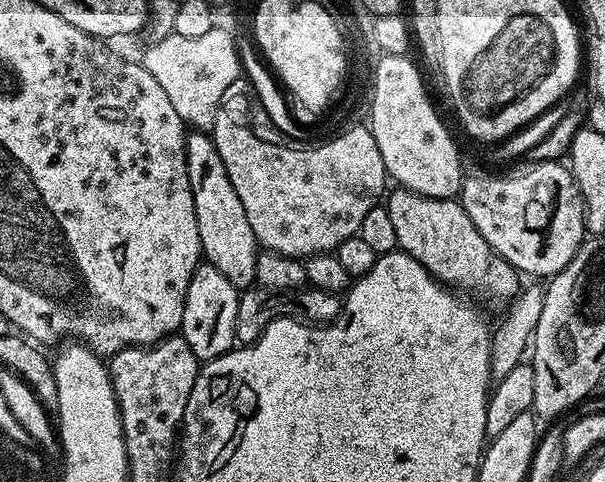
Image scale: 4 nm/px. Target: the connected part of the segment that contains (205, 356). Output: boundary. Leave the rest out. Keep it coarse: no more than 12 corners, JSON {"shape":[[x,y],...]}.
{"shape":[[195,269],[179,332],[200,362],[236,347],[240,289]]}

